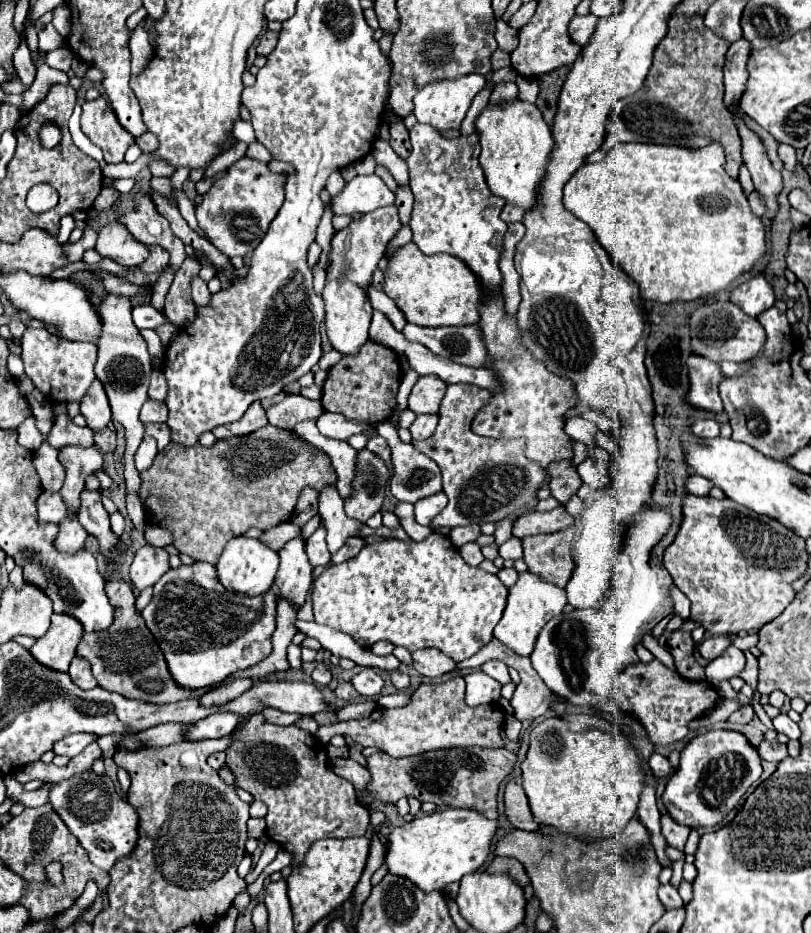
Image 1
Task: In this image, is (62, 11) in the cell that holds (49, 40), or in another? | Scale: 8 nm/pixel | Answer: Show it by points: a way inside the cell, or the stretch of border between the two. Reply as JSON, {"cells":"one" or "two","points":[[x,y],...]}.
{"cells":"two","points":[[53,12],[54,17],[52,22],[54,28],[56,28],[58,34],[62,36],[64,42]]}

